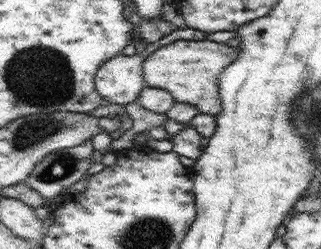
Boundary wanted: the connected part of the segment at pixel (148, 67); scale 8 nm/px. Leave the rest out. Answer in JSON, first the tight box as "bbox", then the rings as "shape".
{"bbox":[142,40,240,116],"shape":[[[176,40],[168,46],[154,50],[142,62],[142,80],[146,88],[168,90],[174,102],[192,104],[200,110],[200,114],[216,116],[220,112],[220,98],[218,98],[218,76],[224,68],[228,68],[240,54],[238,48],[230,48],[226,44],[216,44],[208,40]]]}

